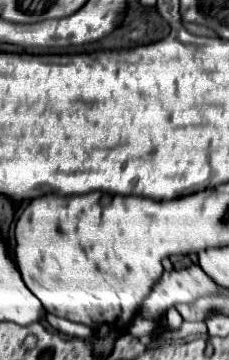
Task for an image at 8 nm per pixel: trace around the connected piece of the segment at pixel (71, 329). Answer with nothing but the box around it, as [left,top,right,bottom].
[47,314,93,338]

